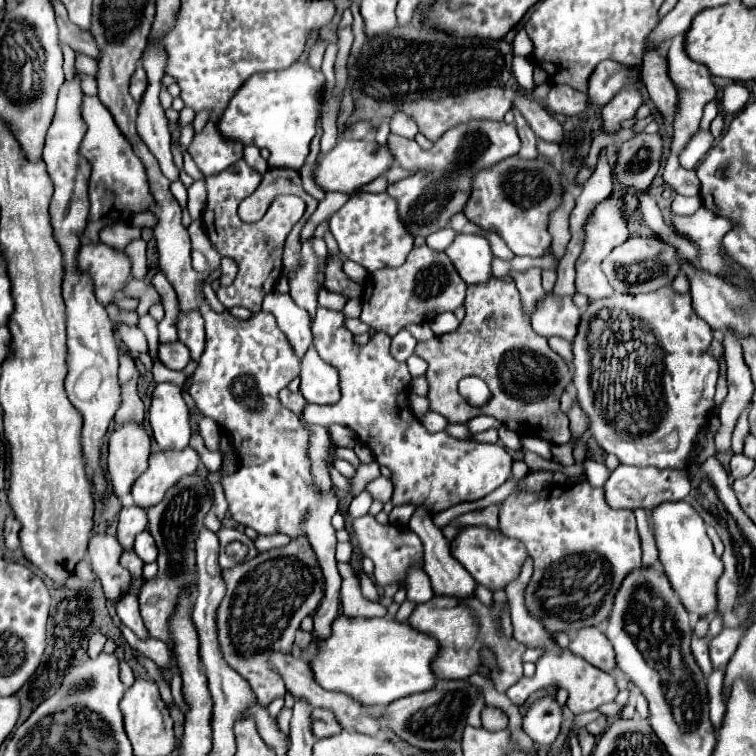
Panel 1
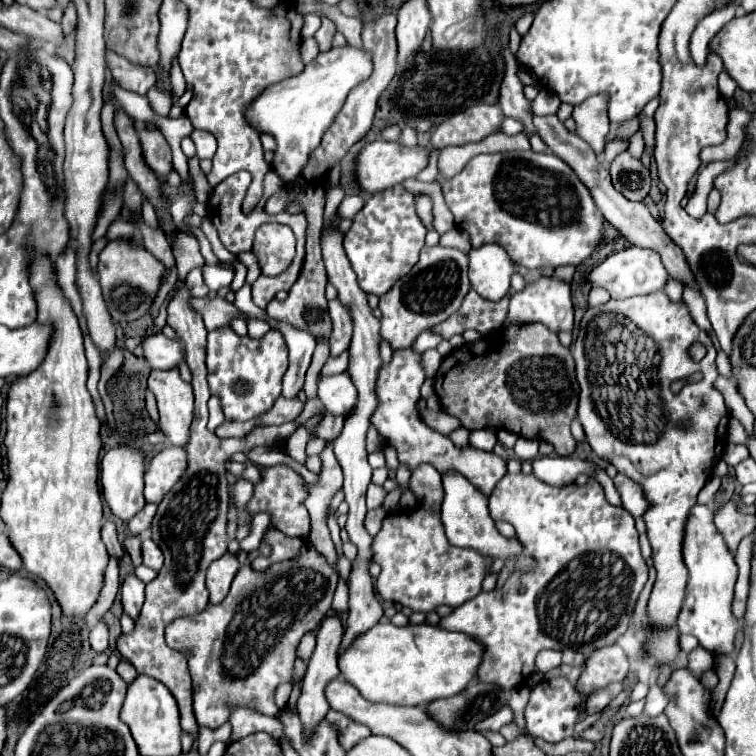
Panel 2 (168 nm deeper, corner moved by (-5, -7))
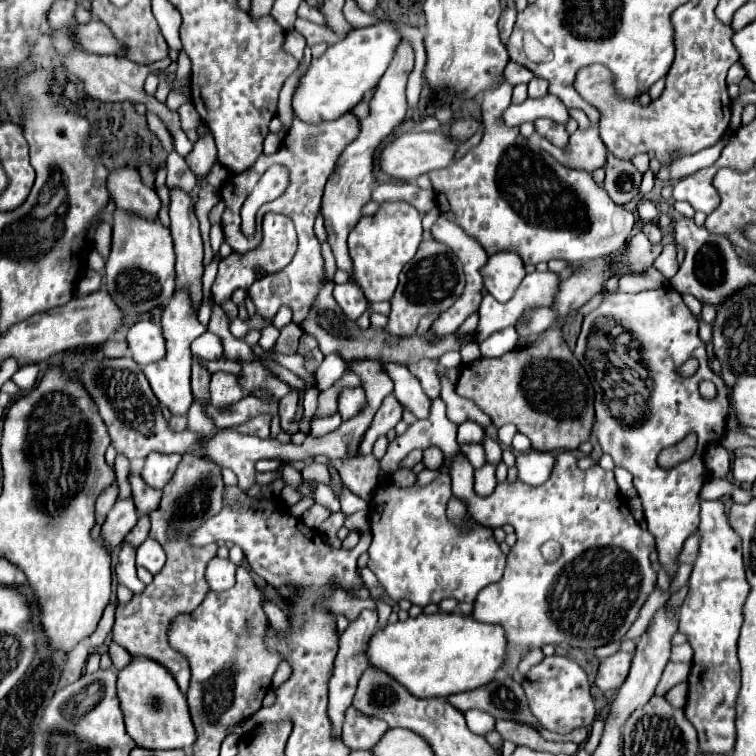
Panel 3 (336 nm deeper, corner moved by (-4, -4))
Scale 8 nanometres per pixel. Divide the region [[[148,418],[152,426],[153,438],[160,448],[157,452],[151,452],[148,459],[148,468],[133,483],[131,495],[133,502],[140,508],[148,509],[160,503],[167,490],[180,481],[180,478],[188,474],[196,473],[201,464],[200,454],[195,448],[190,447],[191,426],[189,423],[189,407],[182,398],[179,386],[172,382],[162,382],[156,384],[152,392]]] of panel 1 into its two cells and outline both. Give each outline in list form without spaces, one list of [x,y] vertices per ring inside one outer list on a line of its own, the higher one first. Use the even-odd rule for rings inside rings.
[[[172,382],[156,384],[148,418],[153,438],[160,449],[183,450],[191,440],[189,407],[179,386]]]
[[[189,445],[183,450],[159,449],[151,452],[148,464],[131,490],[133,502],[145,509],[160,503],[167,490],[180,478],[196,473],[201,458],[198,451]]]

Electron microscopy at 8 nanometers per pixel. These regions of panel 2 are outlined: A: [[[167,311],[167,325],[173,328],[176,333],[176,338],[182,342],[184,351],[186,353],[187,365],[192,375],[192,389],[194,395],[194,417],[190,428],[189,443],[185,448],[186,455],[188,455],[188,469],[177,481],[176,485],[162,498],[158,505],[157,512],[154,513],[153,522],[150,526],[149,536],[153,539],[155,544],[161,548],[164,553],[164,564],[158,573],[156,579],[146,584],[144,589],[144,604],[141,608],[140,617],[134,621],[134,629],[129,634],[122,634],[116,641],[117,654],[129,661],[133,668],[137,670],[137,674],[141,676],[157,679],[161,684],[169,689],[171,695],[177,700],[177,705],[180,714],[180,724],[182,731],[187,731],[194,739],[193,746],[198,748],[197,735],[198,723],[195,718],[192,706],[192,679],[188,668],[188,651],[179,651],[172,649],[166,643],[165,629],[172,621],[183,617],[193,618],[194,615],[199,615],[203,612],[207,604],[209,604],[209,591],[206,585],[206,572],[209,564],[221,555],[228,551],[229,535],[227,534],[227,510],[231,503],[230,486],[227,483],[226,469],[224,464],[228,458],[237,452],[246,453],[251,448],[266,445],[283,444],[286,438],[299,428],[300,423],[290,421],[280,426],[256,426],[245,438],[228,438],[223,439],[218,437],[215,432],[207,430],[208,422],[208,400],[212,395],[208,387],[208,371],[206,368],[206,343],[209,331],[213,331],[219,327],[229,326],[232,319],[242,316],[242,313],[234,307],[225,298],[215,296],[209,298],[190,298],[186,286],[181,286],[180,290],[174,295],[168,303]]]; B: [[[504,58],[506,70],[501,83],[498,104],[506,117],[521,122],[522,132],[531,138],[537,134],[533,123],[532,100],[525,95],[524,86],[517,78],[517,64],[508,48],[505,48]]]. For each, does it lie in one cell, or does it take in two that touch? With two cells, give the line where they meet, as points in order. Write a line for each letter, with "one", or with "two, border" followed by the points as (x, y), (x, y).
A: two, border (190, 298), (187, 304), (200, 314), (204, 327), (208, 331)
B: one

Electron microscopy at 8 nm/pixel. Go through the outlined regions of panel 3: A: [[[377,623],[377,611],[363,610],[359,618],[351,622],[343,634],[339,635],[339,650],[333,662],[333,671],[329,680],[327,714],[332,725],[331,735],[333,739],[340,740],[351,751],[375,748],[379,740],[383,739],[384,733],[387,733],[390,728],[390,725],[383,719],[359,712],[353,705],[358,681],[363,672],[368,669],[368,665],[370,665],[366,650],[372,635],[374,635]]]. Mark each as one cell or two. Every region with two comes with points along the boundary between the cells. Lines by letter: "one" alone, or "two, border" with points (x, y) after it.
A: two, border (352, 705), (344, 714), (340, 739)

